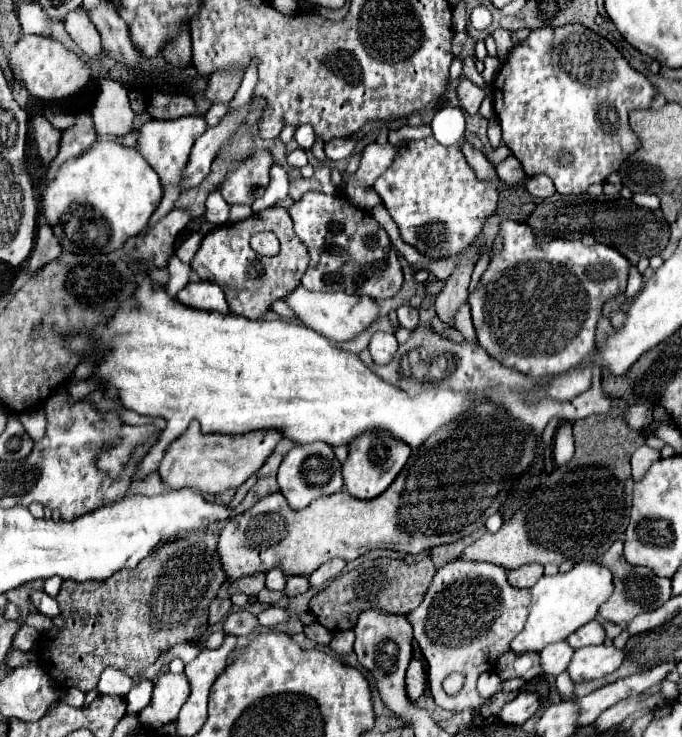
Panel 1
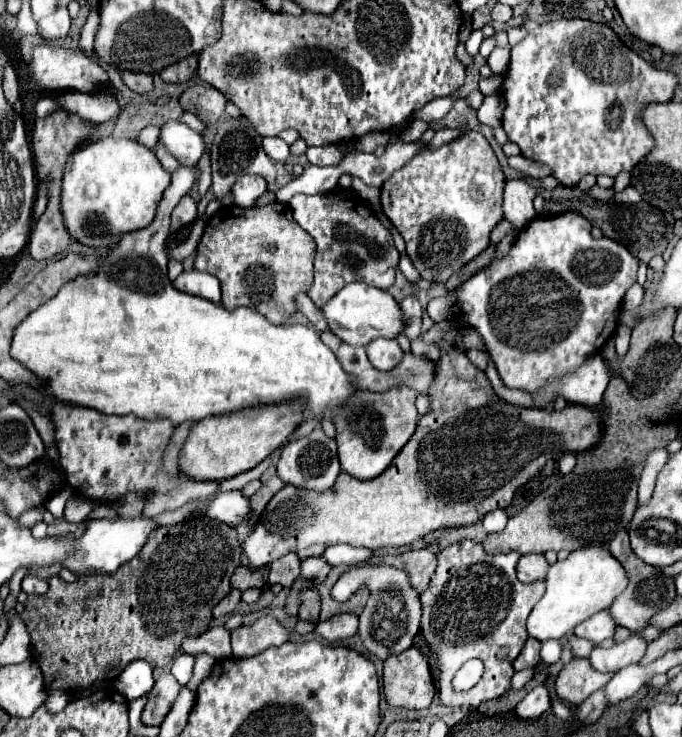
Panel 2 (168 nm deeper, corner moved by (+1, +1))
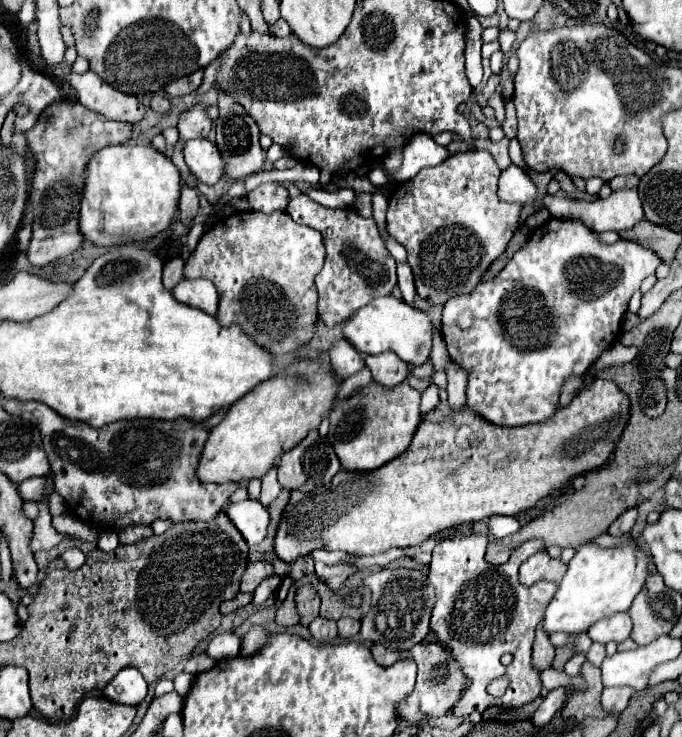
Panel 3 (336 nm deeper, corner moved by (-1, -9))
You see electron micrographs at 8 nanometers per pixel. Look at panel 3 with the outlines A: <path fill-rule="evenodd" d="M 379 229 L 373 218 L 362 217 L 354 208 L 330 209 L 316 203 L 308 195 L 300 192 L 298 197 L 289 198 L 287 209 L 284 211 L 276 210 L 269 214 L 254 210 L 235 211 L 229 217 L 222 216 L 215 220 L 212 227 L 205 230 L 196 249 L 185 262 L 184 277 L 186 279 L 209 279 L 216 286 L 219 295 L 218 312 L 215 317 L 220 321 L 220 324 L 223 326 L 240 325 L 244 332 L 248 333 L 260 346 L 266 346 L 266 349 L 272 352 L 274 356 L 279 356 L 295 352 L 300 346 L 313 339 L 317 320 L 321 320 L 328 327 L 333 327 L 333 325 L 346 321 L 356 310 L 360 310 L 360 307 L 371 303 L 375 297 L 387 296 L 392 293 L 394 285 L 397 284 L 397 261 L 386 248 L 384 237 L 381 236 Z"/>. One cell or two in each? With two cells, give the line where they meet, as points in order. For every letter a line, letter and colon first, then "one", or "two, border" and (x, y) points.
A: two, border (284, 210), (296, 222), (311, 226), (321, 234), (325, 257), (314, 278), (319, 319)

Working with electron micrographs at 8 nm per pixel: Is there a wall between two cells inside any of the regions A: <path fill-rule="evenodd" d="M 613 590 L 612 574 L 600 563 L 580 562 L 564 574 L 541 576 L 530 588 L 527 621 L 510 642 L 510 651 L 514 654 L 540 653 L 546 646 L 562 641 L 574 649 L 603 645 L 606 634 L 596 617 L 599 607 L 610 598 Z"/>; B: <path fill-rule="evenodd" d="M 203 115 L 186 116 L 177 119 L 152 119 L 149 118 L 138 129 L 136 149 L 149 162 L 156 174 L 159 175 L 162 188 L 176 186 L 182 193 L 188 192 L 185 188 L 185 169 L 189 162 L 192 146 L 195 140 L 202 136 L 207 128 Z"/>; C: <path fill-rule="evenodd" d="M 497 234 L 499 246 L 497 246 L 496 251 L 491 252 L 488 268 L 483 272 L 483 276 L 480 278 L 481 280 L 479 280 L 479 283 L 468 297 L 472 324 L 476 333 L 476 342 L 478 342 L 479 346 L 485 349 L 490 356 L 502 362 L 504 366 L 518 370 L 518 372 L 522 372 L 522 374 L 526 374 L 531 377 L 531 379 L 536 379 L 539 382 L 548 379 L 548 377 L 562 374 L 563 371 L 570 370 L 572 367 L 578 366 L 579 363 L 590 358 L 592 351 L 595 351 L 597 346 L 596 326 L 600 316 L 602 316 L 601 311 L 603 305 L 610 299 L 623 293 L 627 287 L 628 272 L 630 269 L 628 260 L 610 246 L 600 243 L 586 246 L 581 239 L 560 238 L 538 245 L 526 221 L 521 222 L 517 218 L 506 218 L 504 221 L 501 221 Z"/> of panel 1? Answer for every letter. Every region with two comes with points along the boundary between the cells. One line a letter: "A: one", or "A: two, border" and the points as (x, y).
A: two, border (595, 619), (593, 618), (575, 629), (566, 640)
B: one
C: one

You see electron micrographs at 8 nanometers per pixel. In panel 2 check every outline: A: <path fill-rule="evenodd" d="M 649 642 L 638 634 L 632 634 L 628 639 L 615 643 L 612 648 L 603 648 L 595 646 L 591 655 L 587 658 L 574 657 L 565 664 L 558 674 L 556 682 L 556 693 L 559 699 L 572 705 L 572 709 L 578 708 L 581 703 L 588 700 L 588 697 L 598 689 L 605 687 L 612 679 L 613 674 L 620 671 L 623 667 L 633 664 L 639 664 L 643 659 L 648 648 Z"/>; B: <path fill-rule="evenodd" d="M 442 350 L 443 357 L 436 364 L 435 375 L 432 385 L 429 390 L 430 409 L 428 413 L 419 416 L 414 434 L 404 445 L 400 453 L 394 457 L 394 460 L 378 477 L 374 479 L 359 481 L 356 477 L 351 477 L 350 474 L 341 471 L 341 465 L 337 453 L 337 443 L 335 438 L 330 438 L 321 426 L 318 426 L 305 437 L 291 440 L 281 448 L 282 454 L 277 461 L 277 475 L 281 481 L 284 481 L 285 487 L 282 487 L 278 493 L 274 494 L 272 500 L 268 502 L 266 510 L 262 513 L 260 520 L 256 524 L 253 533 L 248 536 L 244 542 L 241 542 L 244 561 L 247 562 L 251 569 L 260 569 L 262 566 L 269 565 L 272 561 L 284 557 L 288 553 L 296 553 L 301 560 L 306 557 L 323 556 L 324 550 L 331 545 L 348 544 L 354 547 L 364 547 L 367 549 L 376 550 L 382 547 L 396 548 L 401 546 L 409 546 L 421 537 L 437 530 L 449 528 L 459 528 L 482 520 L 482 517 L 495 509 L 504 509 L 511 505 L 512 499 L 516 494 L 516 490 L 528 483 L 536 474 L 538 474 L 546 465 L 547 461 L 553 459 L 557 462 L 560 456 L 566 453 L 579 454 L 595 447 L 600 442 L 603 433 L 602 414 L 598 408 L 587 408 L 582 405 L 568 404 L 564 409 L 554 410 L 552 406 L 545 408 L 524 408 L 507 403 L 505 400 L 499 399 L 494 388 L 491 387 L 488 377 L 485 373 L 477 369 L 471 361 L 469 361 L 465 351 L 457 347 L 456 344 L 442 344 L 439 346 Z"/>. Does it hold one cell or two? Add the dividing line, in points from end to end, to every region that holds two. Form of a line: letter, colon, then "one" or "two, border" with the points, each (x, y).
A: two, border (587, 658), (589, 663), (600, 672), (613, 673)
B: two, border (340, 469), (333, 484), (321, 491), (289, 483), (285, 484)

